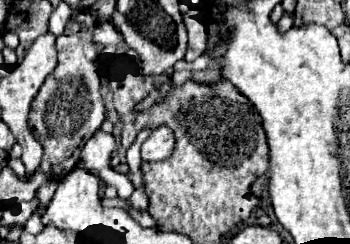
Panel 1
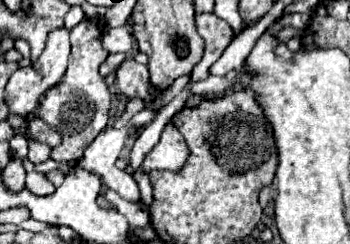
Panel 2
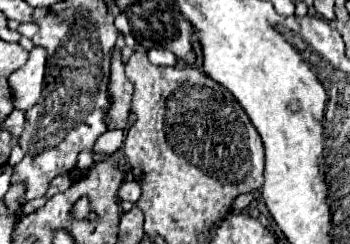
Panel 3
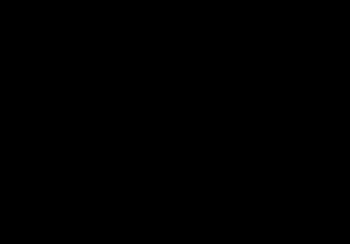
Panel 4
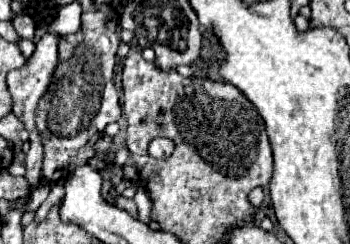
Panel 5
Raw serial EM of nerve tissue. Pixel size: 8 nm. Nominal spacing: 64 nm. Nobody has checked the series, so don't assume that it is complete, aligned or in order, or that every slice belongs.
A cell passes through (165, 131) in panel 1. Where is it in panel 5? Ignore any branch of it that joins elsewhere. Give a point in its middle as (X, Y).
(161, 148)

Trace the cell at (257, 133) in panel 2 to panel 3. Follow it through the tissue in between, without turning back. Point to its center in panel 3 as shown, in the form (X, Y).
(192, 148)

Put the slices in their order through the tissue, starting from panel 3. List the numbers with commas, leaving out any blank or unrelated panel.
3, 5, 1, 2

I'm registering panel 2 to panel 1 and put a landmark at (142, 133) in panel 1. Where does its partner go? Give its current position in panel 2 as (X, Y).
(146, 139)

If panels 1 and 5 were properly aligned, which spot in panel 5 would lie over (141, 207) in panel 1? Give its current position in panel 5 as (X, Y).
(147, 207)

